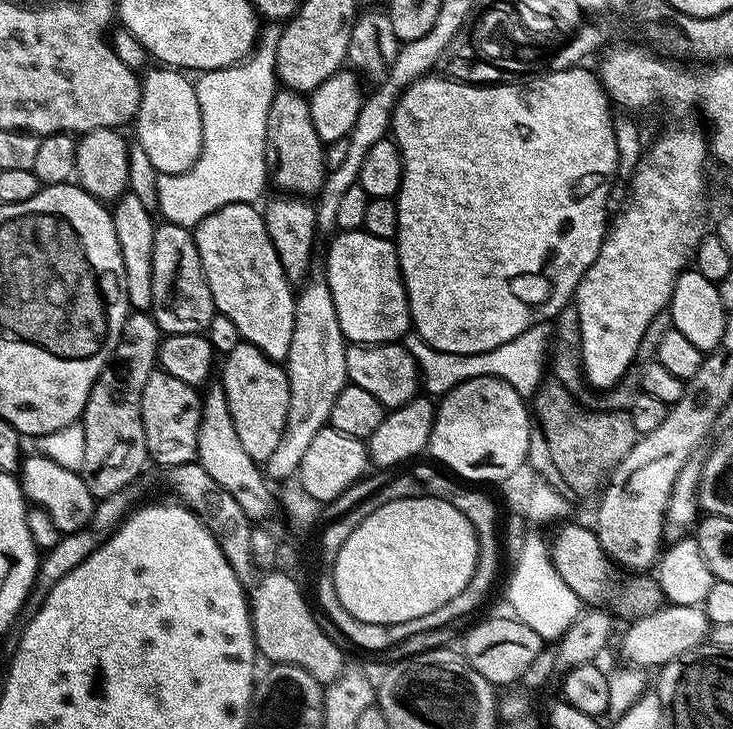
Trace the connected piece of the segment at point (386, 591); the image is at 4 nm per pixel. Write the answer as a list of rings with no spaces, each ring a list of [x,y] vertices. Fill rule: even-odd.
[[[427,494],[402,498],[379,507],[374,514],[364,517],[361,524],[342,544],[338,558],[330,566],[334,590],[342,606],[362,622],[394,624],[434,614],[438,606],[446,606],[454,598],[469,591],[472,575],[480,560],[481,546],[470,518],[449,500]]]

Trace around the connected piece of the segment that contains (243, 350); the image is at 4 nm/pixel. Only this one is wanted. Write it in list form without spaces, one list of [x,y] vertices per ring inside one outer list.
[[[241,342],[234,346],[224,357],[224,377],[222,383],[226,390],[226,402],[230,402],[230,418],[234,418],[234,427],[238,430],[238,438],[246,449],[246,454],[257,462],[266,462],[274,450],[278,450],[278,442],[282,442],[282,430],[286,426],[288,413],[288,373],[277,361],[270,359],[258,346]]]

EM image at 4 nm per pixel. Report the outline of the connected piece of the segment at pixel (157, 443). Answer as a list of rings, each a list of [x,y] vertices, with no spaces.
[[[162,370],[154,371],[146,378],[146,390],[142,390],[142,422],[146,430],[148,454],[153,461],[164,464],[165,469],[179,464],[191,464],[198,450],[198,428],[202,418],[200,409],[201,393],[186,382],[166,374]]]

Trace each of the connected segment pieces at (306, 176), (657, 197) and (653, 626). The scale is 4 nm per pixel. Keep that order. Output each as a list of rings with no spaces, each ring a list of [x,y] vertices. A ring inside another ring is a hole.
[[[277,91],[270,102],[270,114],[266,118],[266,162],[268,178],[284,194],[312,198],[324,184],[326,145],[318,138],[314,122],[310,118],[308,96],[303,92]]]
[[[668,132],[661,140],[656,140],[653,144],[649,143],[644,155],[640,157],[636,172],[630,181],[632,197],[629,198],[628,205],[621,210],[620,217],[617,220],[615,217],[611,221],[600,252],[576,288],[574,303],[578,312],[578,321],[581,322],[581,362],[584,367],[584,379],[589,385],[592,383],[594,387],[600,388],[599,390],[611,390],[619,385],[621,378],[626,374],[626,370],[635,361],[638,342],[642,342],[642,334],[646,334],[646,326],[650,326],[654,314],[665,311],[669,307],[676,279],[693,263],[698,242],[706,234],[706,228],[704,228],[704,163],[709,163],[709,160],[709,145],[706,143],[705,137],[703,140],[696,132]]]
[[[668,604],[649,616],[642,616],[639,620],[631,621],[627,626],[629,628],[624,636],[624,652],[632,659],[629,661],[633,665],[643,666],[648,670],[669,664],[671,660],[685,656],[687,652],[693,652],[710,636],[708,613],[700,606]]]

